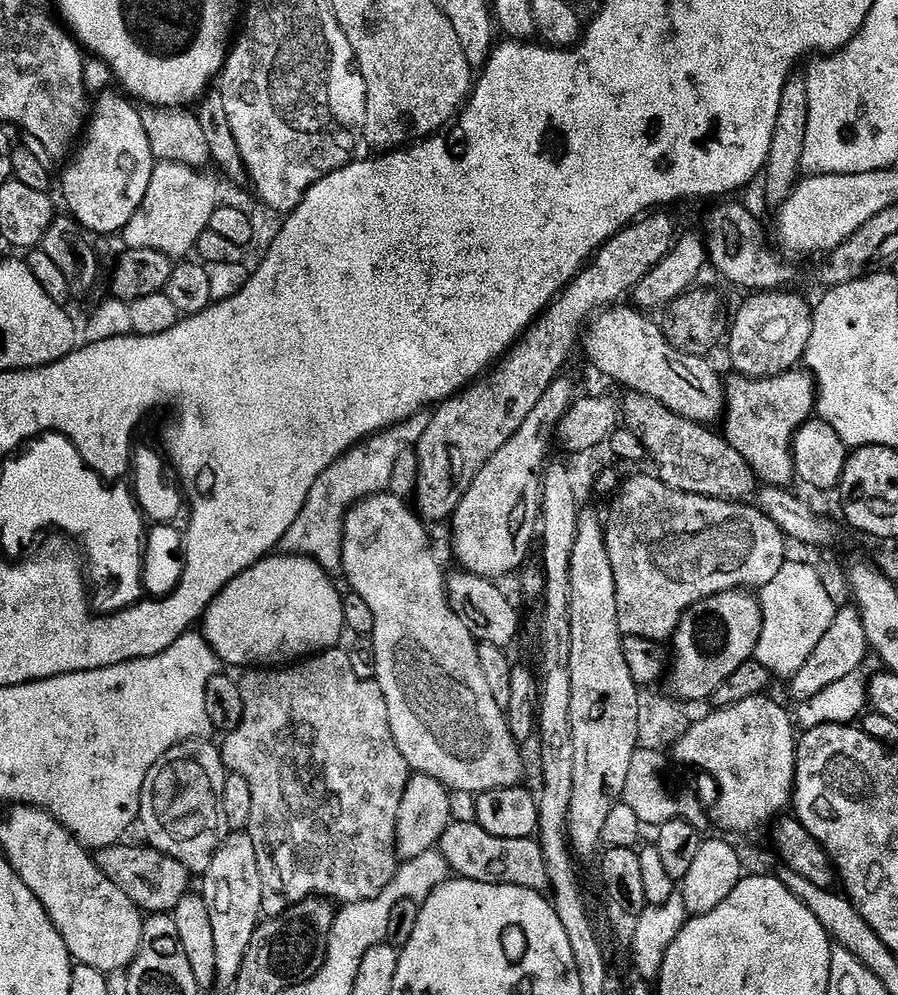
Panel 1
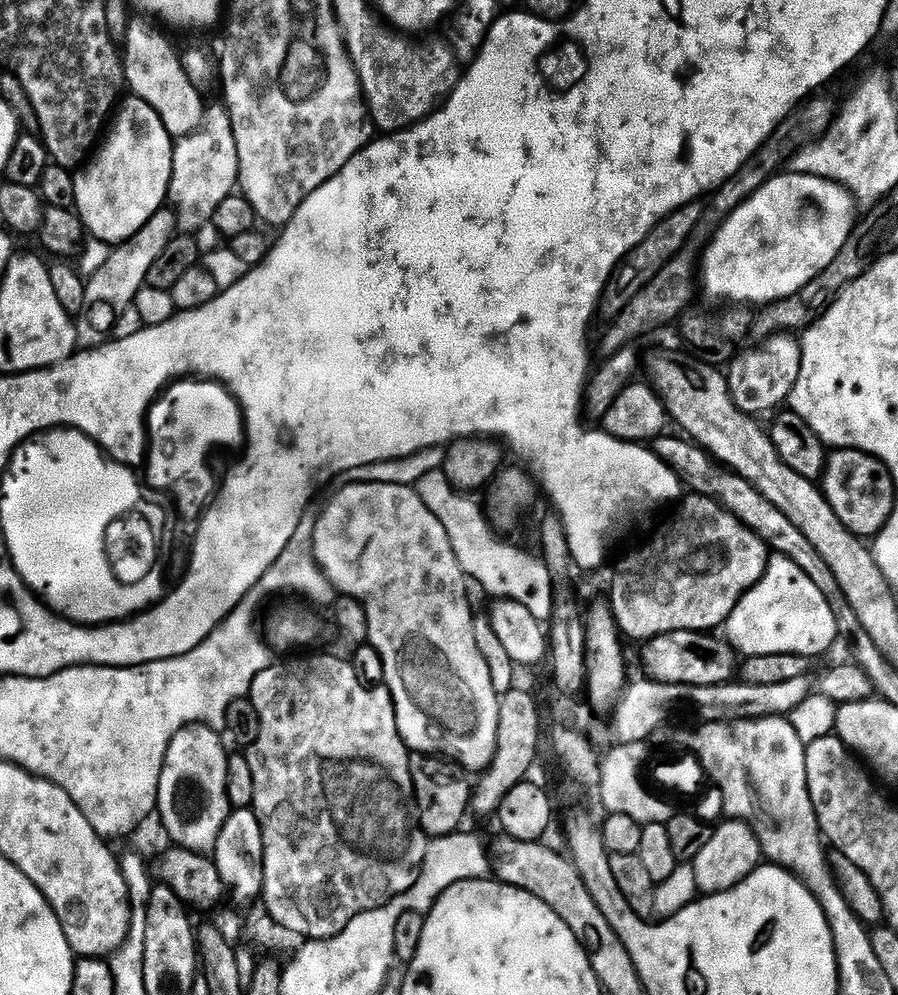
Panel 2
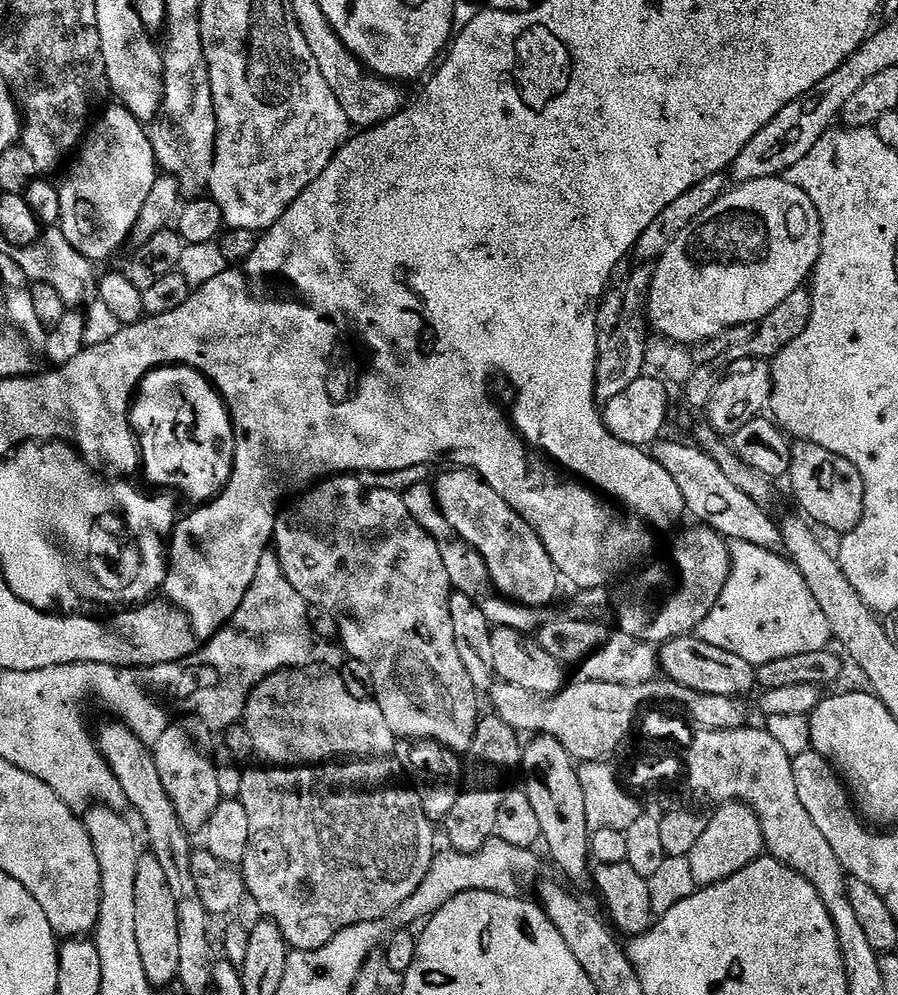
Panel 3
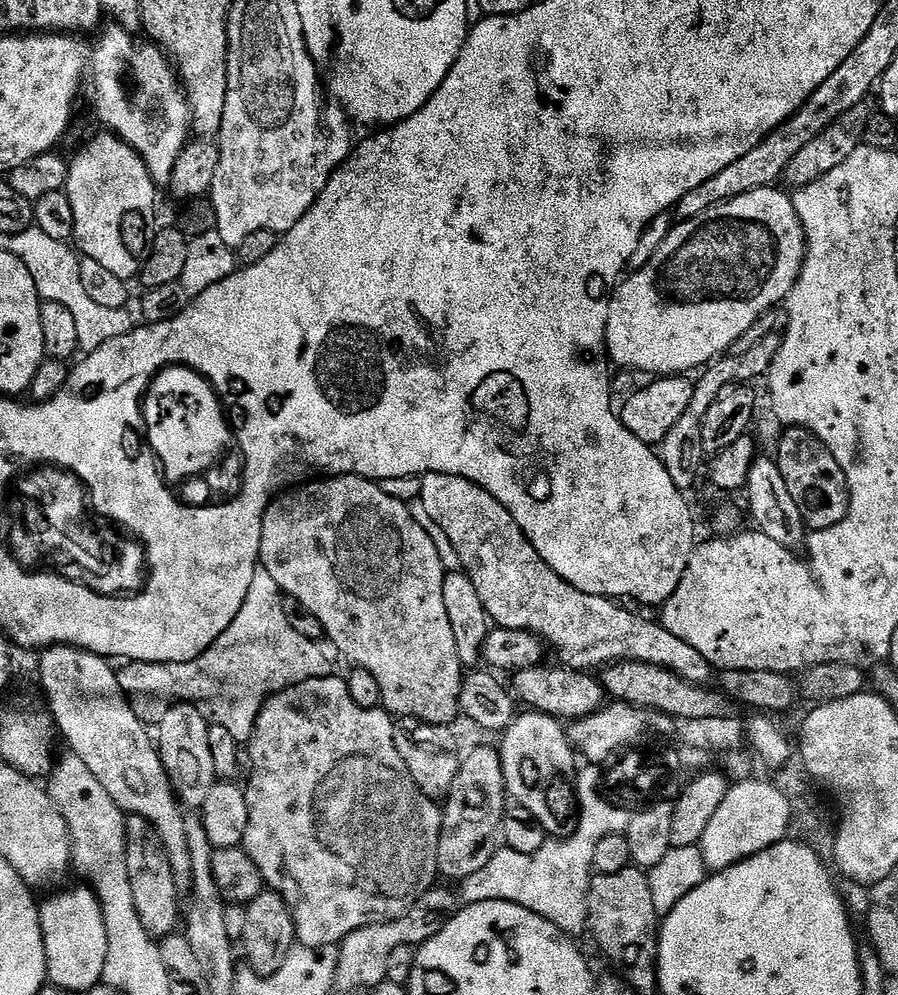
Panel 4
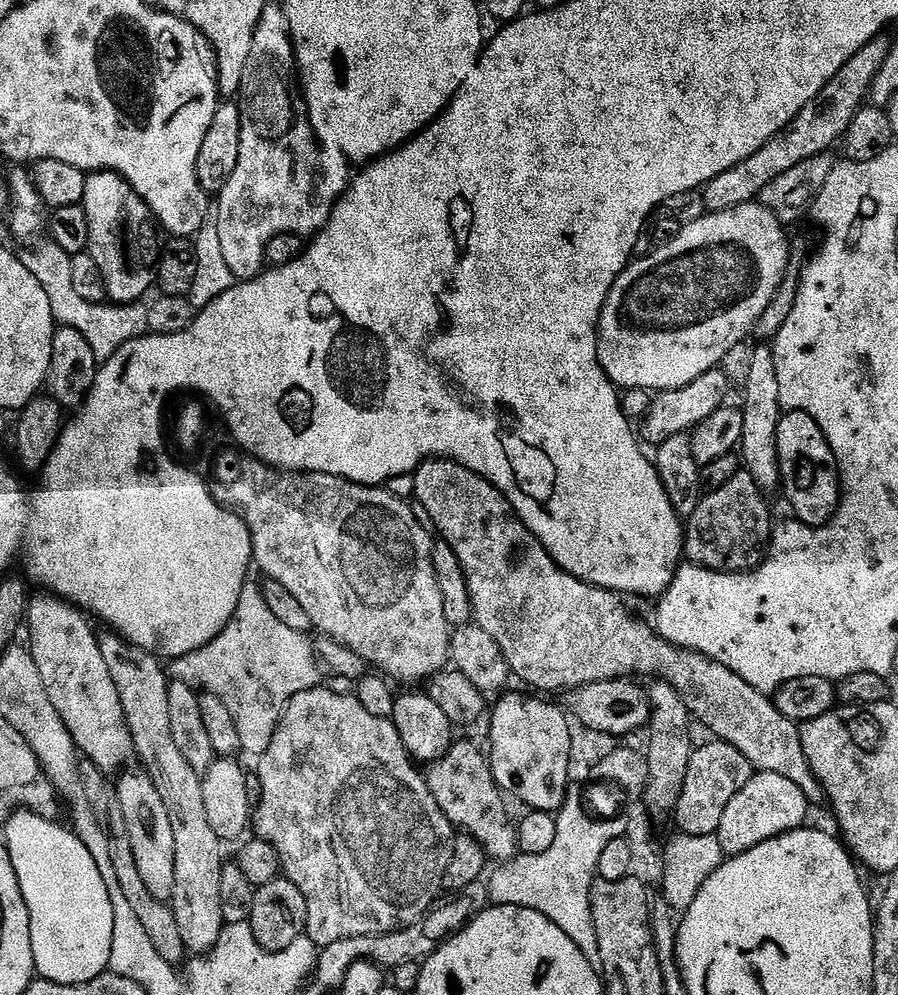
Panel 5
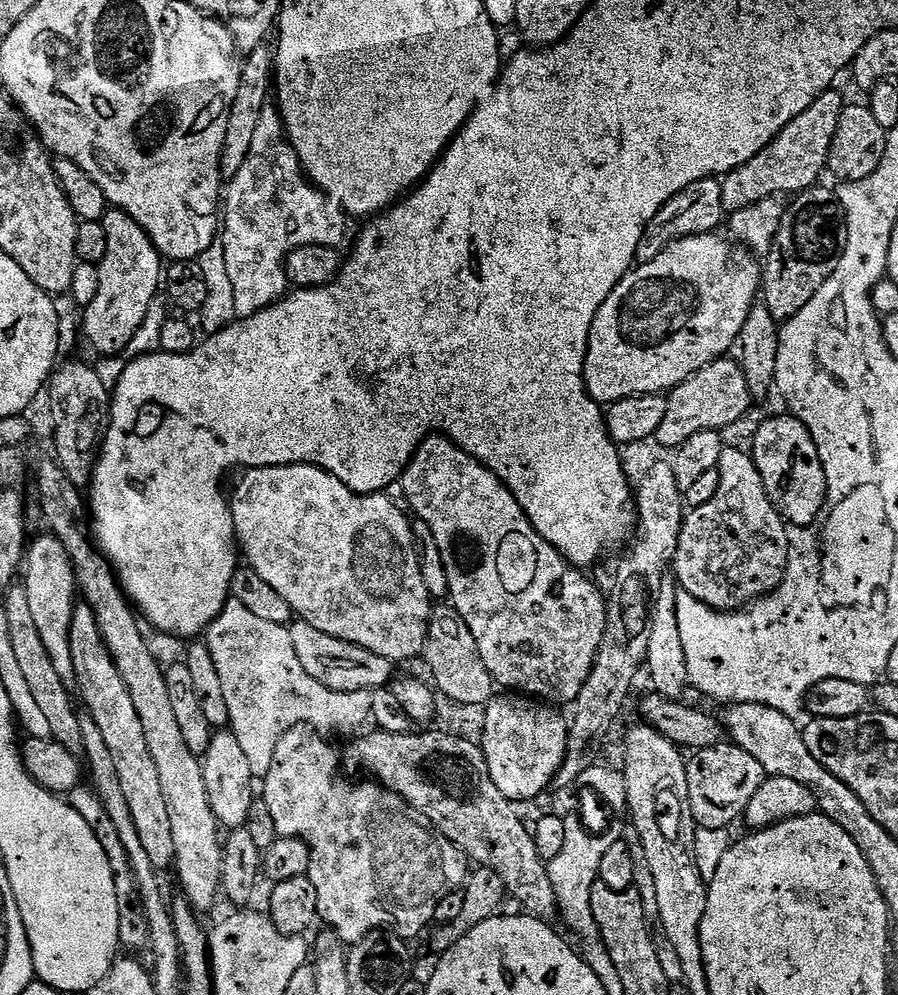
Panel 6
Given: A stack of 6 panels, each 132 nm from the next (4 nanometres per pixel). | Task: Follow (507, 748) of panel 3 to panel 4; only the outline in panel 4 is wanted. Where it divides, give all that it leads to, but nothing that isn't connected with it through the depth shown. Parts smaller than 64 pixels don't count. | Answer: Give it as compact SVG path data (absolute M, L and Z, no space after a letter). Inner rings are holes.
M492 745L467 751L442 810L443 830L439 834L437 864L443 877L461 882L489 864L500 842L500 829L507 808L508 795L499 749Z

